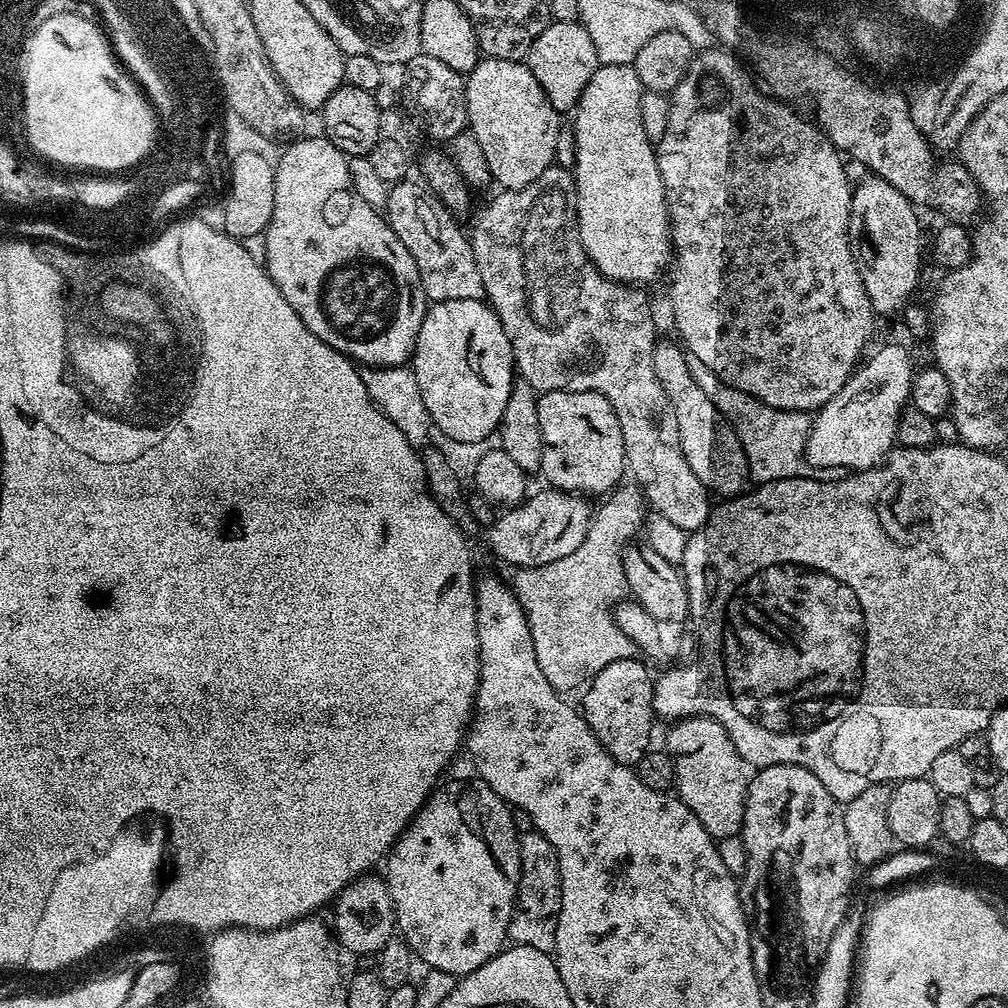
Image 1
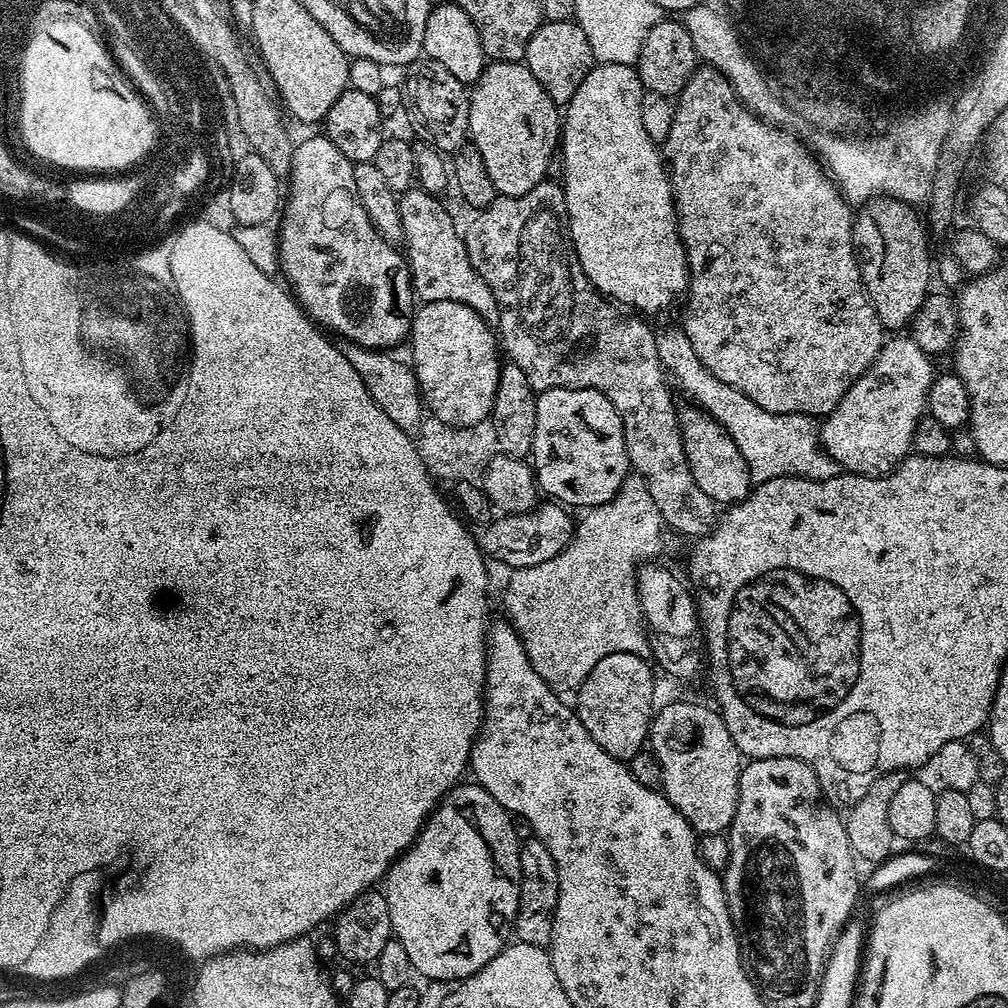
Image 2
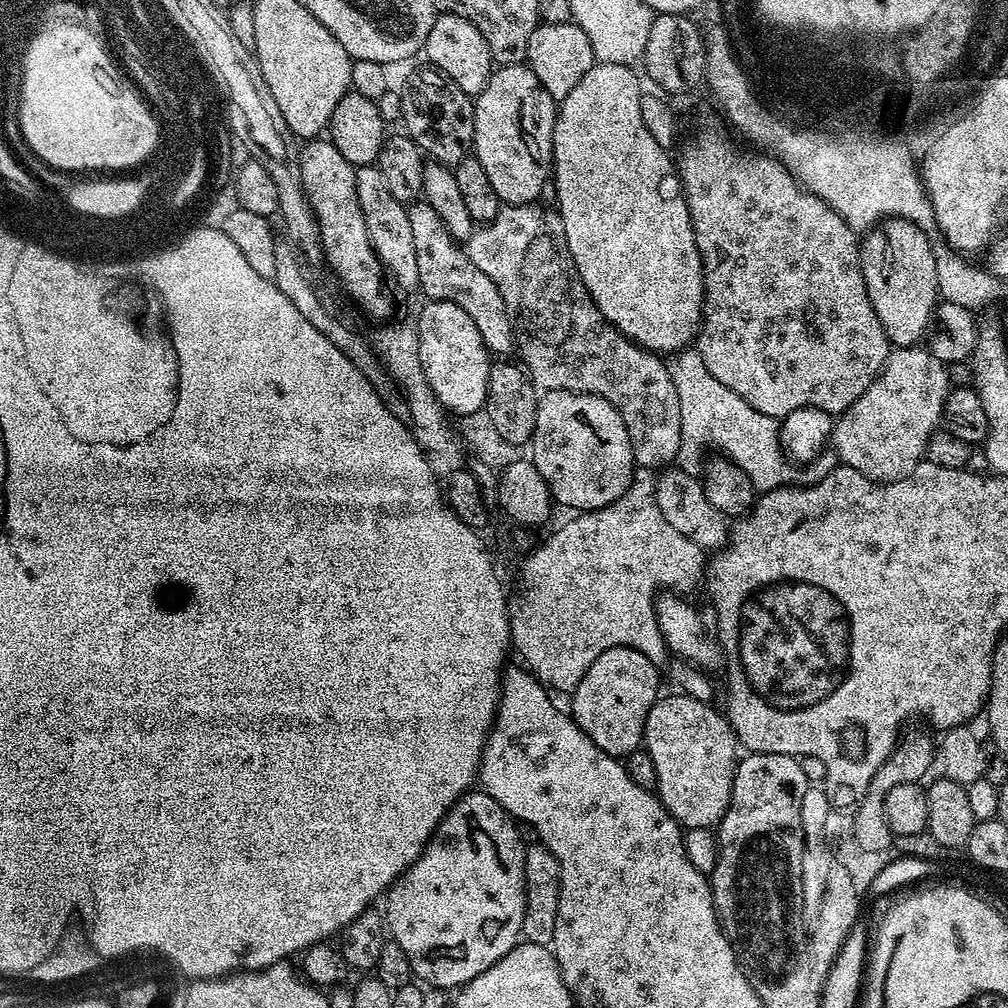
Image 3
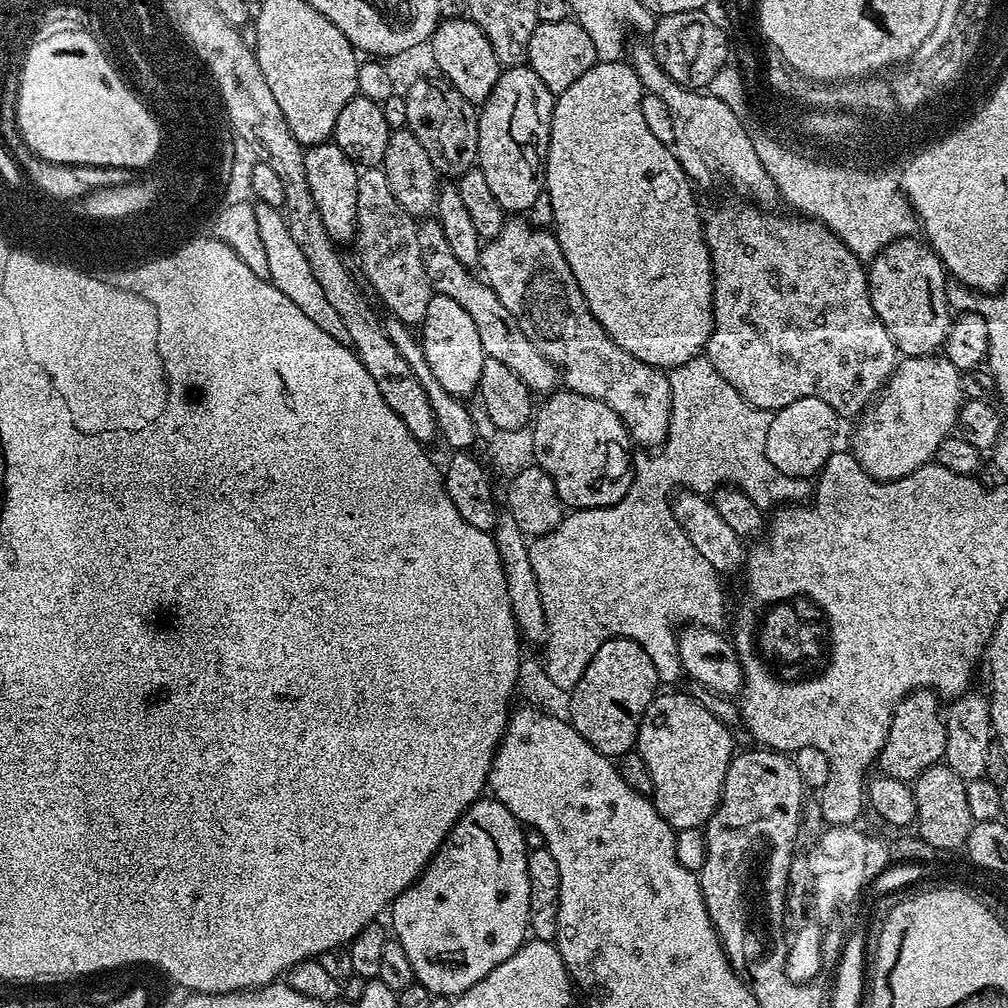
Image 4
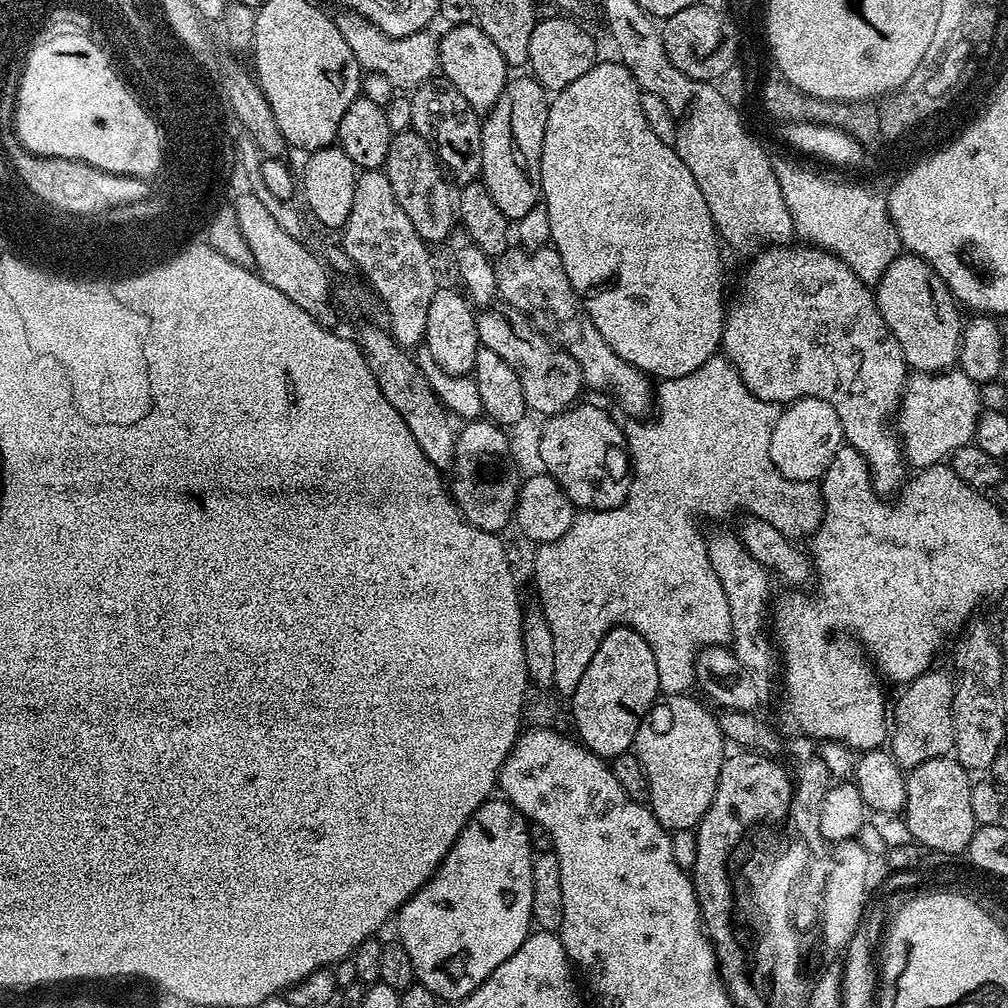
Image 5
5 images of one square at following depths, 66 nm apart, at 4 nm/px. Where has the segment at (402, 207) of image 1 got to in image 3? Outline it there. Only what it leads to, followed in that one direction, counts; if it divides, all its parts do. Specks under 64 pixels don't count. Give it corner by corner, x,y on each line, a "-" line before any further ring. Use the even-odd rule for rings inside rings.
423,198
409,203
407,210
414,238
414,258
418,258
419,291
425,292
428,300
445,300
454,302
454,306
462,306
462,310
470,314
474,326
478,326
478,334
482,334
482,342
489,353
507,357
508,351
511,353
514,348
512,327
506,314
506,302
502,302
502,294
498,294
494,282
470,262
467,251
451,236
446,223

